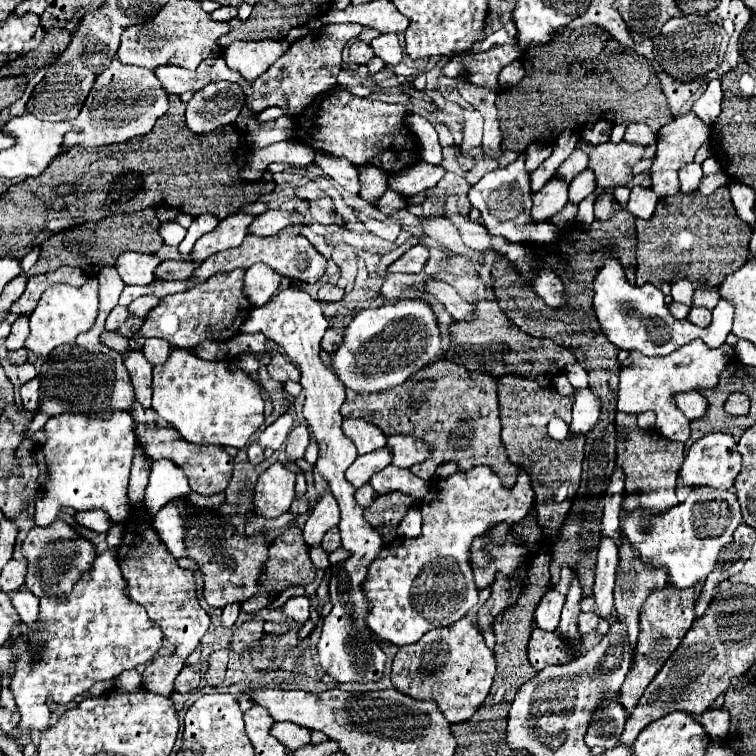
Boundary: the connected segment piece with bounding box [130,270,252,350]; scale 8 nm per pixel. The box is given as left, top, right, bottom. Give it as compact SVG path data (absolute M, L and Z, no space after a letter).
M244 270L216 274L206 282L192 286L190 290L164 296L160 304L146 316L140 332L130 338L130 350L140 350L144 340L150 336L164 338L178 348L194 348L204 340L230 340L240 332L240 326L250 312L252 304L244 294Z

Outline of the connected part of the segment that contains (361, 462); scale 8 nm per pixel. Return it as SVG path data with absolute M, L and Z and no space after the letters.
M380 448L380 450L374 450L374 452L368 452L364 456L358 456L346 470L346 478L350 484L354 484L356 488L364 486L372 474L384 470L392 460L392 454L388 448Z

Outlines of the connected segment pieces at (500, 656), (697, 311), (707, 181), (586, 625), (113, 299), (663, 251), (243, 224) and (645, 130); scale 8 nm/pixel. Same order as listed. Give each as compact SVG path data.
M540 550L532 558L530 570L528 570L528 584L522 588L516 604L512 608L508 608L504 614L496 616L496 620L494 620L494 634L496 634L496 644L498 644L496 650L494 650L494 656L496 656L496 680L494 680L494 684L490 688L488 698L478 708L478 712L472 716L474 722L476 720L496 720L496 718L506 720L510 704L512 704L518 688L524 682L528 682L528 680L532 680L536 676L536 670L528 662L526 646L528 646L528 640L530 640L532 624L534 624L534 610L536 610L540 598L546 594L546 588L548 588L550 560L552 560L552 552L548 552L548 550Z
M692 306L690 308L690 314L688 314L688 320L692 322L692 324L696 324L696 326L708 326L710 324L710 320L712 320L712 316L710 316L710 310L708 308L702 308L702 306Z
M716 172L716 174L704 176L698 190L702 192L702 196L710 196L714 190L718 190L720 186L726 186L726 184L728 184L728 176L724 172Z
M580 614L578 616L578 630L582 634L588 634L588 632L594 632L596 626L600 622L600 616L594 616L594 614Z
M106 266L98 274L100 280L100 312L92 330L80 334L72 344L58 346L42 364L40 372L40 406L38 412L46 412L48 416L58 416L62 412L78 412L88 418L108 420L114 410L132 412L134 388L130 384L128 372L122 364L124 356L106 348L100 342L100 332L104 332L104 322L110 310L118 304L118 296L124 290L124 282L120 280L114 266Z
M720 188L720 204L710 206L702 196L676 194L662 198L656 212L648 220L636 218L636 282L652 282L662 286L664 282L674 284L676 280L690 280L694 288L720 286L720 282L746 264L746 250L750 242L750 226L740 220L730 200L728 188Z
M234 214L224 218L212 232L200 236L194 244L194 262L206 260L210 254L240 246L242 240L246 238L246 228L252 222L252 214Z
M630 124L630 126L626 128L624 140L626 140L626 142L634 142L634 144L650 146L650 144L656 140L656 136L652 134L652 130L650 130L646 124Z

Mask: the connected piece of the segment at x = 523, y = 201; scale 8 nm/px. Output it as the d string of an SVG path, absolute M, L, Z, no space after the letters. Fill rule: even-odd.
M525 152L500 170L492 170L478 184L474 184L468 192L468 198L474 208L482 212L482 224L494 236L504 236L508 242L532 242L532 244L552 244L560 238L560 226L548 222L534 222L530 218L530 184L525 168Z

